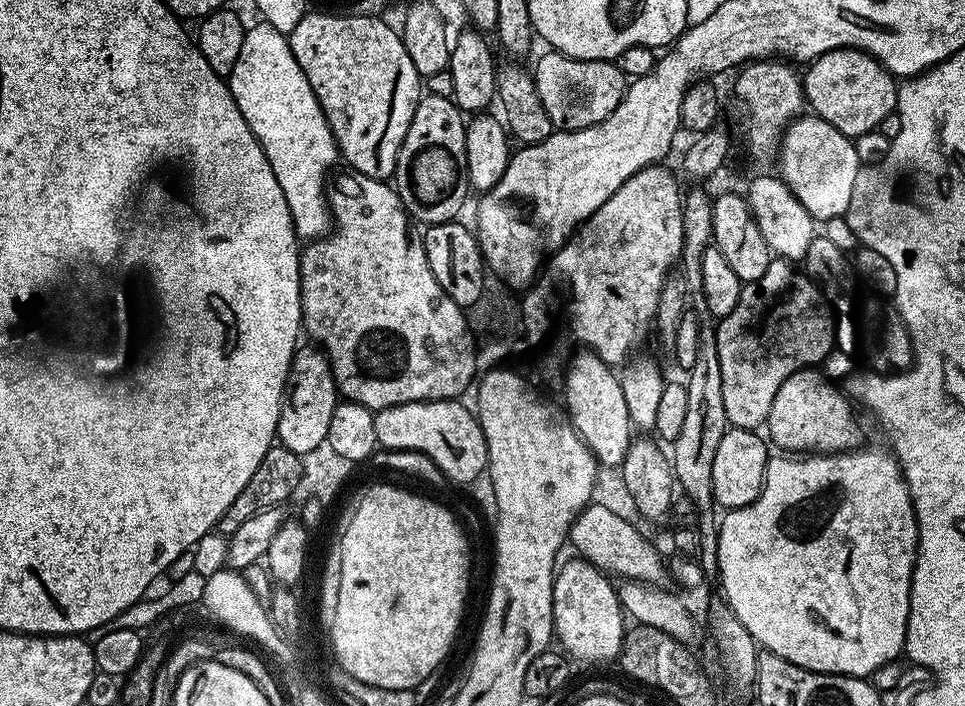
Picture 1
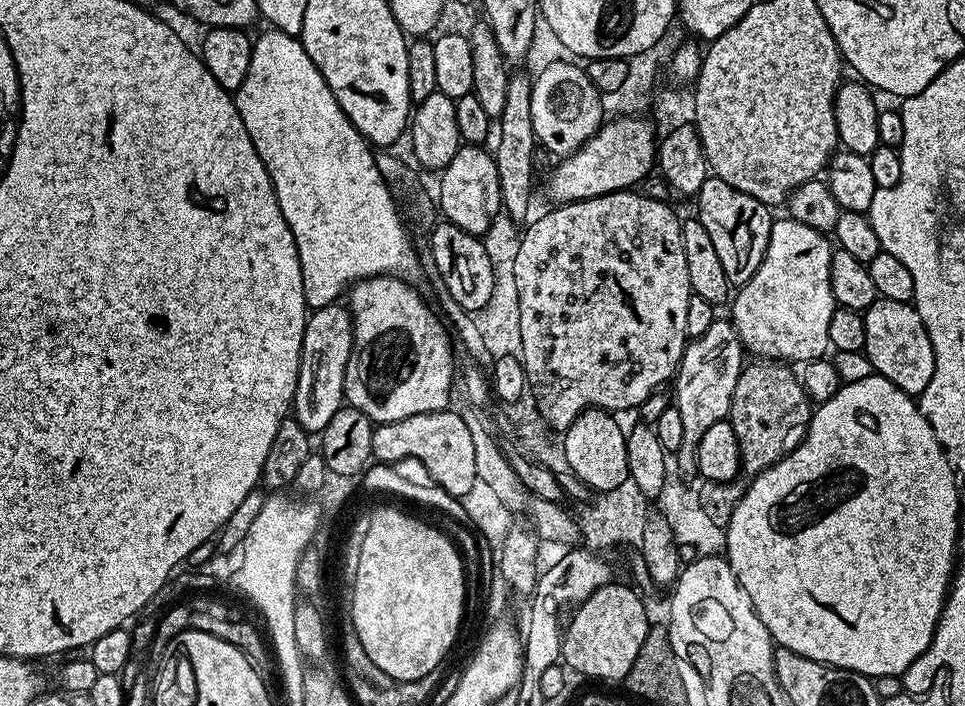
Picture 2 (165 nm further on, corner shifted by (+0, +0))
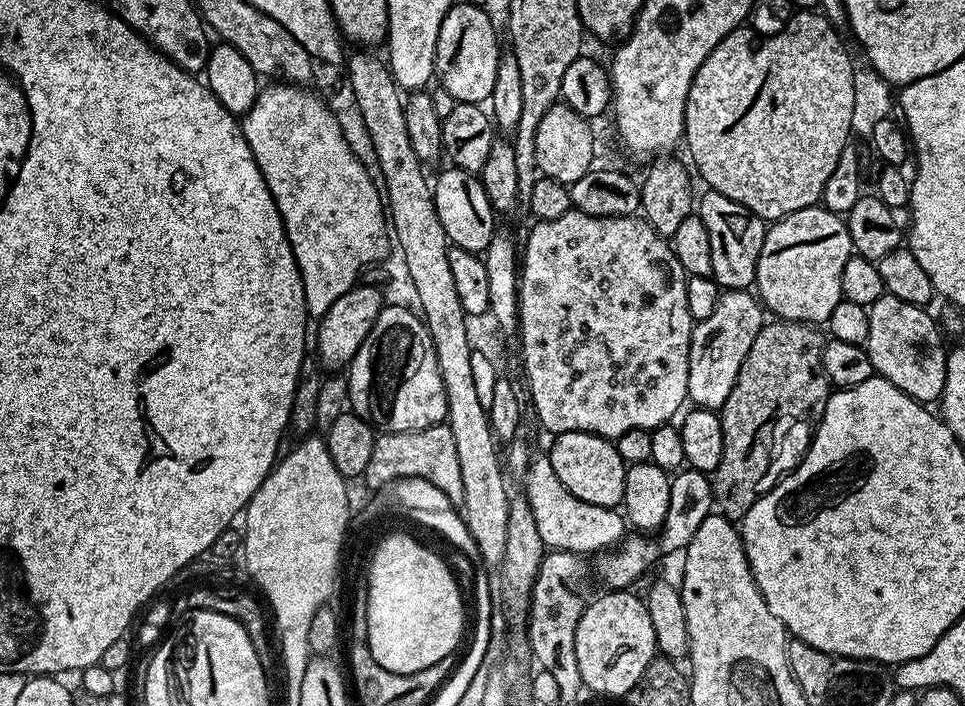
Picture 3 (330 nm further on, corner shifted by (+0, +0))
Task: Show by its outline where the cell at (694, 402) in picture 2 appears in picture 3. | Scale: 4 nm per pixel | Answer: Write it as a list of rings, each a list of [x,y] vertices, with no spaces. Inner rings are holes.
[[[727,289],[721,293],[714,314],[693,325],[687,366],[687,394],[688,400],[694,402],[695,407],[708,411],[724,407],[726,398],[730,396],[734,382],[737,381],[738,370],[765,320],[763,305],[751,291]]]

